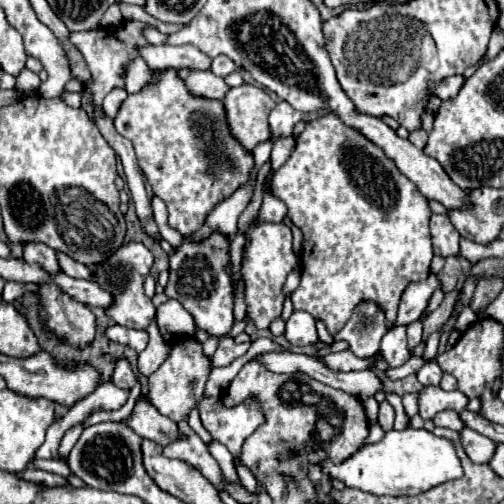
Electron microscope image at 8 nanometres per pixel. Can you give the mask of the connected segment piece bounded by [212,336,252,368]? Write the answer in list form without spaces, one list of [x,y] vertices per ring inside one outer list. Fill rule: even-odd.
[[[228,336],[221,337],[217,350],[212,356],[212,368],[227,366],[236,358],[244,355],[251,344],[251,341],[237,344],[234,338]]]

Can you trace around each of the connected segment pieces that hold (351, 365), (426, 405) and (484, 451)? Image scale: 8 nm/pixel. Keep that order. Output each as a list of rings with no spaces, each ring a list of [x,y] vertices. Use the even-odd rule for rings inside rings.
[[[342,350],[342,352],[332,352],[324,358],[320,358],[328,368],[332,370],[342,370],[342,372],[350,372],[350,370],[368,370],[372,368],[372,360],[360,360],[360,356],[352,356],[352,352]]]
[[[426,386],[420,390],[420,410],[418,414],[424,420],[434,418],[434,414],[442,412],[442,410],[456,410],[460,412],[462,408],[468,406],[468,396],[464,396],[460,390],[452,390],[452,392],[444,392],[442,388],[436,386]]]
[[[462,428],[460,430],[460,442],[464,444],[464,452],[468,454],[468,458],[474,464],[482,464],[488,462],[494,454],[494,442],[482,434],[478,434],[476,430],[470,428]]]

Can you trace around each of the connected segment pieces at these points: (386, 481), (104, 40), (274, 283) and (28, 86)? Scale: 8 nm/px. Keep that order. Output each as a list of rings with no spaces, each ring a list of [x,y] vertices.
[[[404,428],[390,430],[376,444],[360,446],[352,456],[336,464],[334,460],[318,462],[322,472],[330,478],[342,480],[348,488],[358,488],[370,494],[388,494],[388,496],[410,496],[426,492],[442,482],[456,480],[462,476],[460,460],[454,452],[454,446],[446,438],[438,438],[432,432]]]
[[[124,20],[124,24],[116,26],[116,28],[96,28],[96,30],[70,33],[71,43],[82,52],[82,56],[88,64],[88,70],[90,70],[88,84],[82,92],[81,107],[88,112],[92,122],[94,122],[94,110],[102,104],[104,96],[112,88],[124,88],[126,68],[134,58],[140,58],[140,48],[150,46],[142,32],[144,28],[152,28],[152,26],[148,26],[140,20]]]
[[[258,224],[250,226],[246,236],[252,238],[246,260],[242,262],[242,276],[246,280],[246,312],[258,328],[268,328],[282,312],[284,294],[282,284],[286,276],[298,266],[298,254],[292,250],[292,232],[286,224]]]
[[[24,68],[20,74],[18,74],[18,84],[16,84],[16,92],[18,94],[26,94],[26,92],[38,92],[42,80],[38,78],[38,74],[30,72],[28,68]]]

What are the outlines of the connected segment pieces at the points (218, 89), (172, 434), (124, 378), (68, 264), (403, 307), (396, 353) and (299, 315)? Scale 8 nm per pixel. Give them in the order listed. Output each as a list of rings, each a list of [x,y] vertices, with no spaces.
[[[210,70],[206,72],[188,72],[184,78],[184,84],[192,96],[200,98],[210,98],[210,100],[222,100],[224,94],[228,92],[228,86],[224,78],[212,74]]]
[[[140,398],[132,410],[132,414],[124,420],[128,428],[132,428],[140,438],[148,438],[158,442],[160,446],[172,444],[172,440],[180,440],[180,428],[174,420],[168,420],[168,416],[162,416],[156,406]]]
[[[118,360],[116,362],[116,370],[114,370],[114,376],[112,376],[112,382],[118,386],[118,388],[128,388],[132,390],[134,384],[136,384],[136,376],[130,368],[130,364],[126,360]]]
[[[56,252],[56,258],[58,258],[58,264],[62,268],[62,272],[66,272],[68,276],[72,278],[86,278],[86,280],[92,280],[92,272],[88,266],[72,260],[68,254],[64,252]]]
[[[430,274],[422,282],[410,284],[402,294],[396,324],[412,324],[414,320],[418,320],[420,314],[424,312],[424,308],[428,306],[428,300],[432,298],[432,294],[438,288],[442,288],[442,282],[438,280],[436,274]]]
[[[392,326],[384,334],[384,340],[380,344],[380,352],[392,368],[402,366],[410,358],[410,350],[406,344],[406,326]]]
[[[292,312],[292,316],[286,320],[286,340],[296,346],[310,346],[318,340],[314,318],[308,316],[308,312]]]

